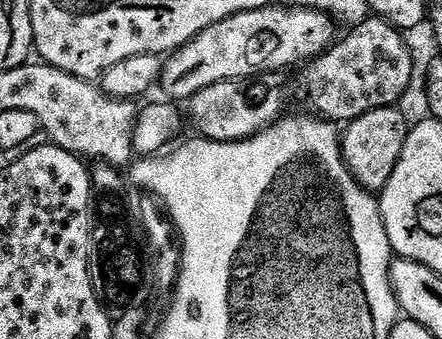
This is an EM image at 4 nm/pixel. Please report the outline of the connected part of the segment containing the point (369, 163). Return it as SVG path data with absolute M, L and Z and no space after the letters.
M396 106L375 109L371 113L363 113L363 117L352 119L344 128L341 136L341 152L345 154L345 163L349 166L350 173L357 180L364 191L380 193L387 185L391 173L395 173L395 165L403 153L403 145L409 136L410 120L405 120L405 115Z

